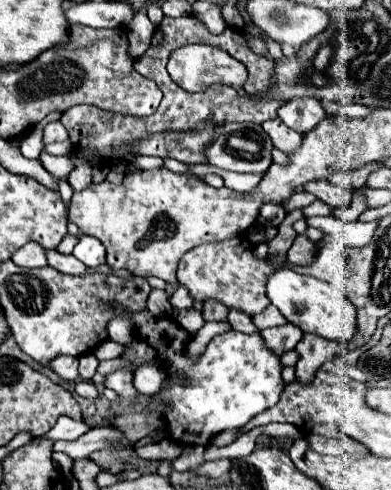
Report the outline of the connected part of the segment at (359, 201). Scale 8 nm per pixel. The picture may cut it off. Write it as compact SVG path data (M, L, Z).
M363 187L361 189L355 189L353 201L351 201L349 209L335 209L333 215L339 217L339 219L343 219L343 221L355 221L367 209L367 203L365 203L365 197L363 197L361 191L363 191Z

